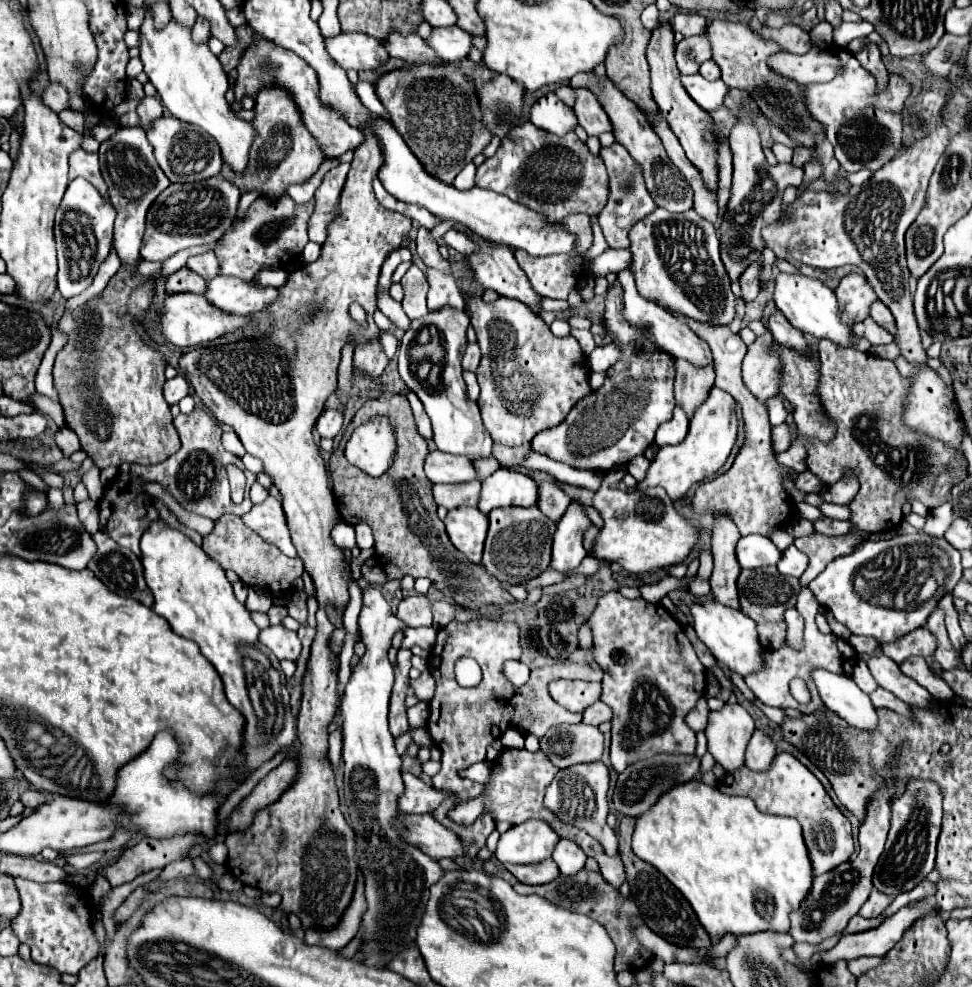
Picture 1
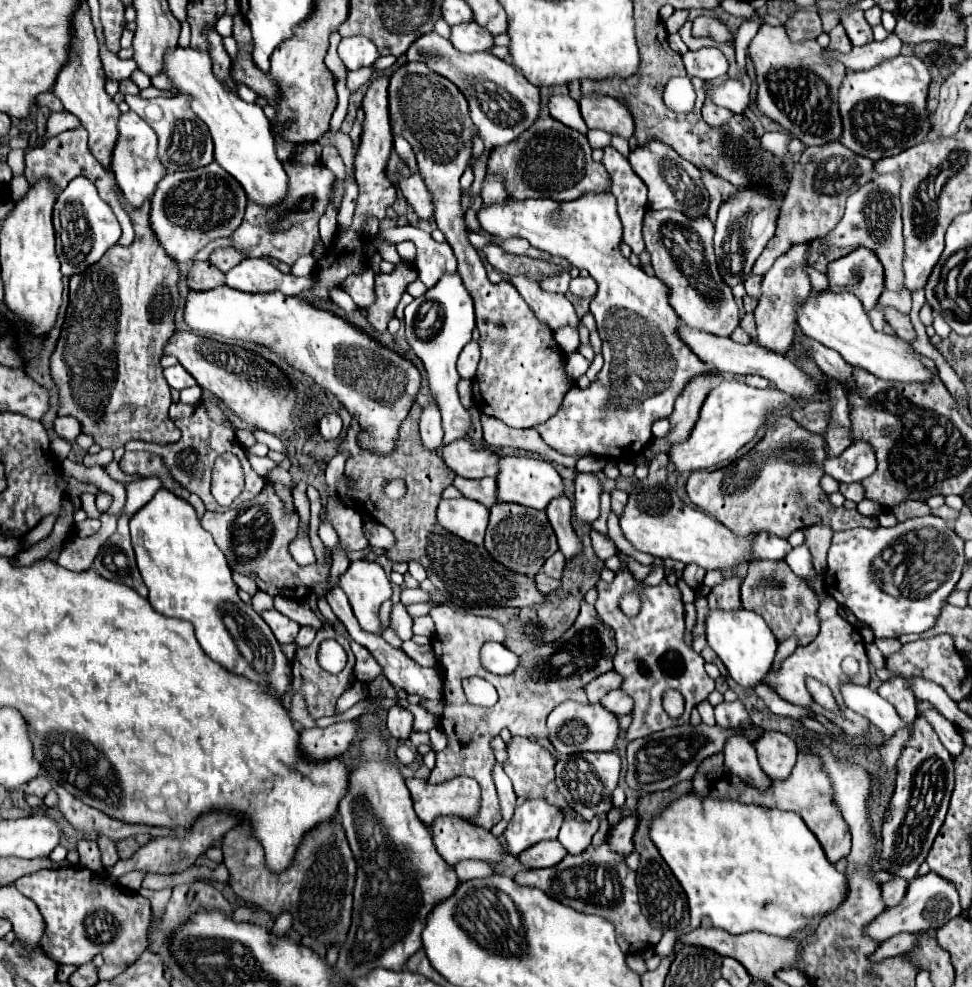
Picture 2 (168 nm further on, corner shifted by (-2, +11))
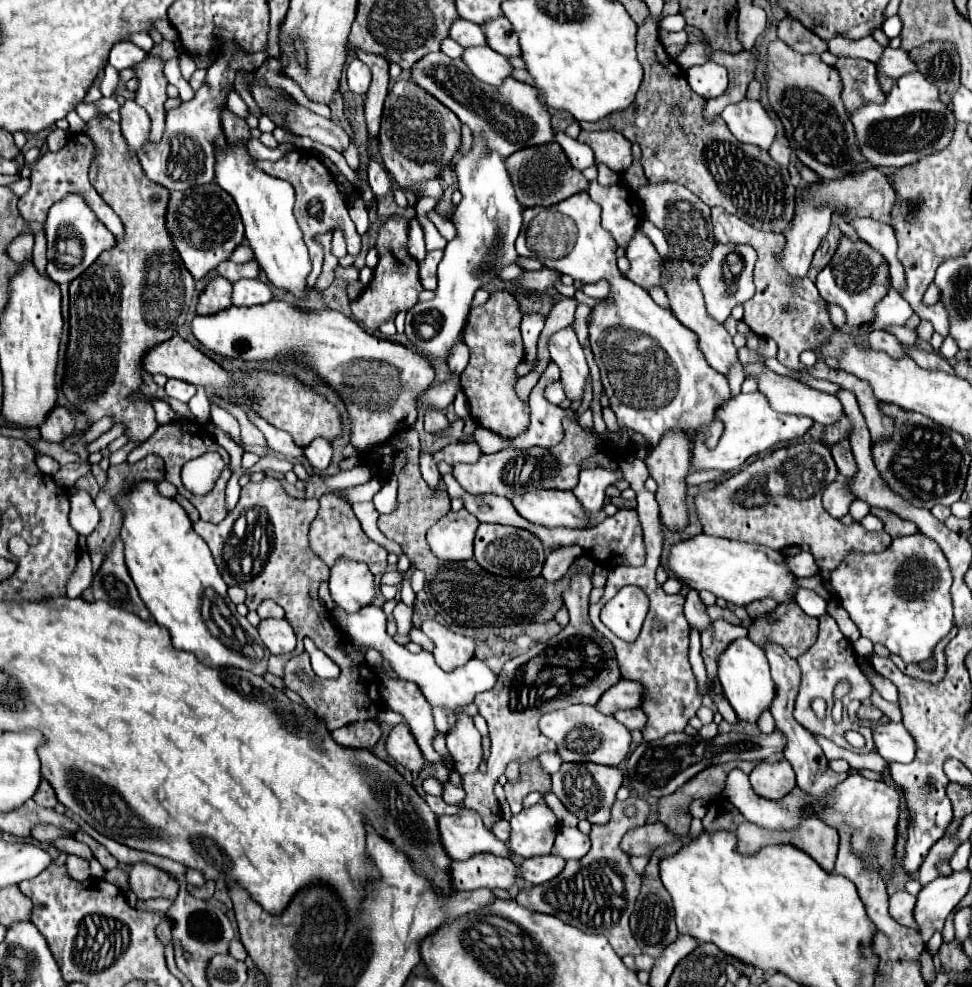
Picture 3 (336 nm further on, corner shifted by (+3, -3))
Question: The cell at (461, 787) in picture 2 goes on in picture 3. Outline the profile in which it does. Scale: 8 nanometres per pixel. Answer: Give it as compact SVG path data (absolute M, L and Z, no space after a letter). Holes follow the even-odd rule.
M461 811L459 815L439 817L439 831L445 851L455 861L465 861L479 853L511 857L507 845L493 837L475 811Z

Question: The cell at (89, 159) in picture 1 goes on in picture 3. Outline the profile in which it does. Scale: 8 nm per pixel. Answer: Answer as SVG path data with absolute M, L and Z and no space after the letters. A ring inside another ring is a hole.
M77 133L71 135L67 145L57 151L57 153L43 153L39 157L39 161L33 165L31 169L31 189L19 199L19 211L27 221L37 221L37 223L45 223L47 219L47 211L51 209L53 203L61 201L67 193L77 193L85 199L85 203L93 209L93 213L97 215L97 219L115 235L115 237L123 237L123 225L119 221L119 217L113 213L111 207L107 207L107 203L101 199L101 195L93 189L93 185L87 179L91 161L95 157L95 145L89 139L89 135L85 133Z

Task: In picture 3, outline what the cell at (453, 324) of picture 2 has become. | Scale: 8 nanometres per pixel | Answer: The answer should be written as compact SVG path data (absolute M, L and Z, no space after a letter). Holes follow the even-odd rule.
M473 135L473 145L469 153L461 155L455 165L459 191L463 195L451 217L457 235L453 241L447 243L445 255L439 263L439 285L435 289L435 299L417 303L407 311L405 319L405 333L411 345L421 355L429 355L433 359L447 359L451 345L461 339L461 331L465 329L467 313L475 291L493 281L499 269L515 263L519 257L515 251L515 239L523 225L523 207L515 197L511 177L503 161L505 159L497 151L487 149L481 135ZM421 325L431 325L435 329L435 335L423 339L419 335Z

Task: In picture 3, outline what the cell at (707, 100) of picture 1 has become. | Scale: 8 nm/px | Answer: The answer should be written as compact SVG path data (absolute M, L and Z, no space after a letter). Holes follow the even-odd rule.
M743 99L737 105L727 105L721 117L741 143L769 149L775 141L775 123L759 101Z

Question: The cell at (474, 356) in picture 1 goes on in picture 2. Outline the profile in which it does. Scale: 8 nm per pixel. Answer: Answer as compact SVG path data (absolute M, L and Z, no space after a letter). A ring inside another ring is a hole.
M470 341L470 343L462 349L460 359L458 359L458 373L460 373L460 377L462 377L462 379L474 379L478 361L480 361L478 341Z

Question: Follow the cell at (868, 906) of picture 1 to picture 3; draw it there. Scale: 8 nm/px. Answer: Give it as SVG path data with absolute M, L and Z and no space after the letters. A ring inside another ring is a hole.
M907 891L893 893L893 895L889 897L889 915L891 915L899 925L917 929L917 923L915 923L915 917L913 917L915 901L917 901L917 897L911 895L911 893L907 893Z

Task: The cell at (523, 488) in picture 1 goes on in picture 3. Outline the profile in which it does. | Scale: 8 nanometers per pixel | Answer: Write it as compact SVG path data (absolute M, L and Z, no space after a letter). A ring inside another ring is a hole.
M533 489L531 493L513 497L513 505L521 517L535 525L571 529L589 527L589 517L571 491Z

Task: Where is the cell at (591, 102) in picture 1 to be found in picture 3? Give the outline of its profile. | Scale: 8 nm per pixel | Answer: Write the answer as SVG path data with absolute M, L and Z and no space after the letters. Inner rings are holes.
M581 131L577 141L587 143L595 151L595 161L615 173L625 173L632 165L632 143L617 131Z

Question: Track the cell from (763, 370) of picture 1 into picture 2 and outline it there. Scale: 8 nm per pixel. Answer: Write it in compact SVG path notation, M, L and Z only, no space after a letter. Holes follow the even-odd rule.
M808 243L792 245L792 249L788 253L784 253L782 257L778 257L778 261L770 267L770 271L762 279L762 299L758 301L758 307L754 311L756 339L752 343L760 345L768 351L780 353L780 355L786 355L794 343L794 329L796 329L794 301L808 297L812 291L808 275L802 269L806 263L806 255L808 255Z

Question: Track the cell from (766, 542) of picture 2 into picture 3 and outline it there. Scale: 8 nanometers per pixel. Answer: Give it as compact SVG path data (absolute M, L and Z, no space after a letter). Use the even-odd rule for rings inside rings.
M801 551L801 553L795 555L795 557L787 557L787 563L789 563L789 569L791 569L797 577L811 577L811 575L817 575L817 573L819 573L817 561L815 561L813 555L807 553L807 551Z

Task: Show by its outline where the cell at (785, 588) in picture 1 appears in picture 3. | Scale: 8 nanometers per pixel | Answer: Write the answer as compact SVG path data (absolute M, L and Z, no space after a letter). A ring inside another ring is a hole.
M783 603L773 613L751 621L749 639L759 647L765 647L767 641L775 641L797 659L815 643L817 629L819 619L805 615L797 603Z

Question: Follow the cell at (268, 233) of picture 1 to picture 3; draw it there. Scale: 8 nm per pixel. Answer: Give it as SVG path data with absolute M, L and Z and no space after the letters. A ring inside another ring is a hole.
M293 151L291 155L287 153L283 159L279 161L255 161L253 163L257 169L261 169L263 173L267 175L273 175L273 177L279 177L279 179L285 179L293 185L295 189L295 195L297 195L297 201L295 201L295 217L299 221L299 227L303 231L303 239L309 247L309 255L311 255L311 261L313 261L313 271L311 271L311 279L317 279L319 273L321 273L321 265L323 265L323 245L317 243L315 235L323 235L323 233L329 233L329 231L335 231L335 229L341 229L343 231L343 237L345 237L345 243L347 243L347 253L357 257L359 251L361 251L361 237L357 235L355 231L355 223L351 221L349 213L347 213L347 207L345 207L345 199L343 195L339 193L339 187L335 183L335 177L331 175L331 171L317 159L317 155L309 153L309 151Z

